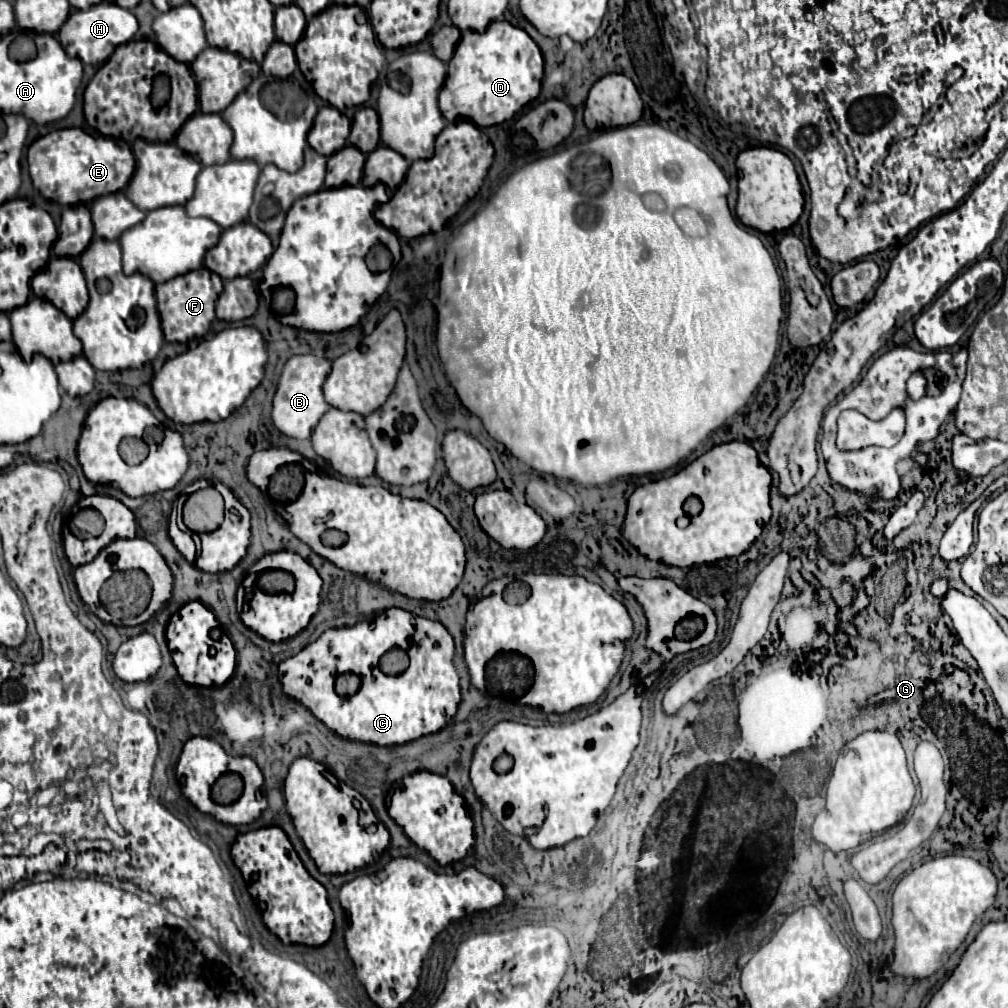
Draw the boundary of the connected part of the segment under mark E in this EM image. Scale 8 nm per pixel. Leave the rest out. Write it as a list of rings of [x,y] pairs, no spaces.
[[[63,128],[37,138],[27,152],[33,186],[57,204],[87,204],[97,196],[123,190],[133,172],[135,160],[131,148],[107,136],[91,136],[81,128]]]

